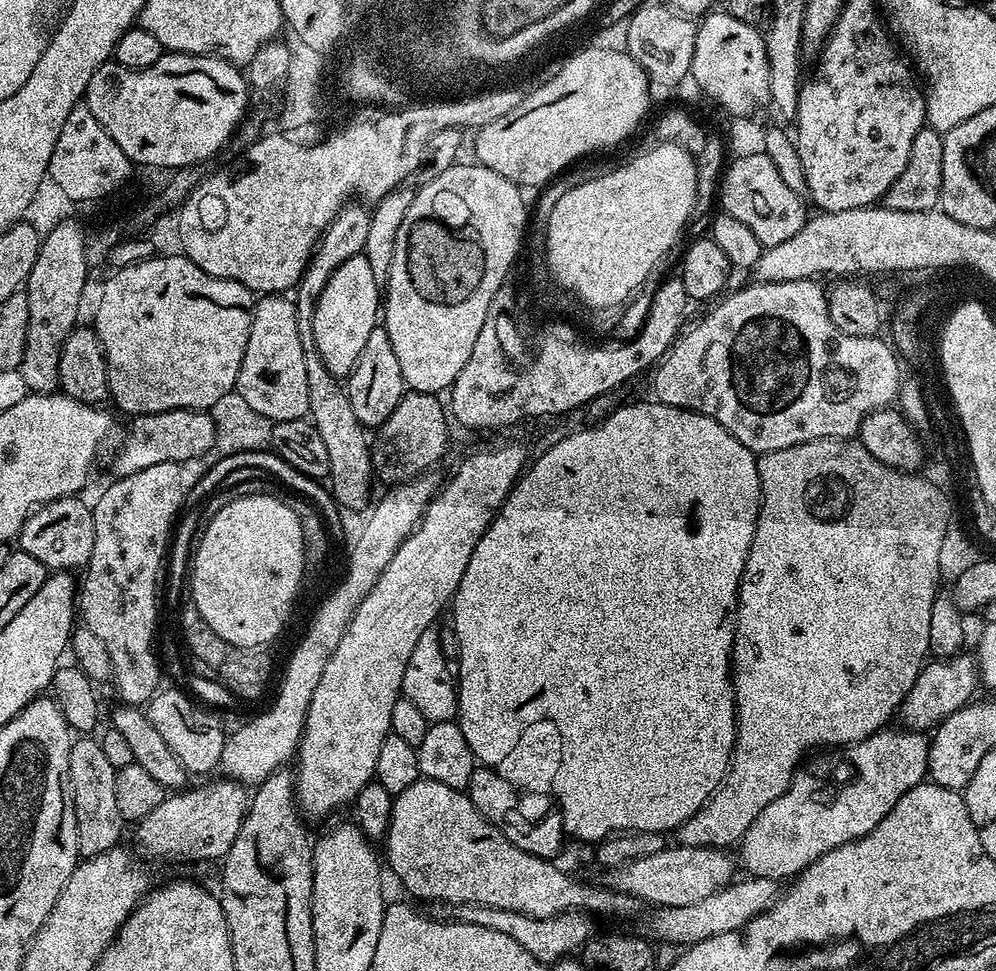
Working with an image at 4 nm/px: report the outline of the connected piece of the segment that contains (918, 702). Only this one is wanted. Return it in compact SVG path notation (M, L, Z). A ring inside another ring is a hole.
M971 655L933 659L925 663L918 678L914 678L914 686L910 686L906 698L900 703L898 720L904 723L901 725L905 729L921 734L935 730L943 720L950 718L950 714L963 708L975 697L972 695L975 694L976 688L978 689L978 673L975 659Z

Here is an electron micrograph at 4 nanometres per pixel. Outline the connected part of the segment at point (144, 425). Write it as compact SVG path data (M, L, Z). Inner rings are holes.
M175 408L165 412L145 412L131 417L128 433L112 460L112 476L119 478L138 474L146 466L158 466L158 462L174 462L181 466L187 460L207 457L215 442L215 422L207 411L195 408Z

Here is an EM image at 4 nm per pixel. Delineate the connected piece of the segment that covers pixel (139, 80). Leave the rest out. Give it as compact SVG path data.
M168 52L154 66L146 70L130 70L121 64L109 62L90 78L86 93L88 109L98 122L122 146L133 165L173 168L188 168L208 160L228 139L240 124L248 108L249 81L245 73L229 60L220 56L191 56L188 52Z

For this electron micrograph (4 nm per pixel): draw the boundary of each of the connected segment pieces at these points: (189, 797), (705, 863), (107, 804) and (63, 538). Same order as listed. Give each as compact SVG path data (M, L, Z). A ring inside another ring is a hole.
M227 778L219 779L212 780L201 788L189 787L165 795L156 809L150 810L150 814L146 814L146 818L135 825L136 844L141 852L139 855L153 856L156 860L217 859L216 861L227 856L230 846L234 846L234 838L238 838L250 796L245 785Z
M666 846L658 854L646 854L637 860L627 860L617 868L607 869L607 887L637 901L645 900L656 908L669 908L702 902L702 898L710 898L710 894L720 892L732 883L732 860L725 849L675 847Z
M73 739L68 755L68 787L72 790L81 857L97 856L121 843L120 831L126 828L126 824L118 814L118 802L114 795L116 770L110 766L106 754L102 754L99 739Z
M79 495L51 500L48 504L29 512L18 537L19 551L38 558L49 570L77 570L87 565L94 550L94 518L91 507L80 501Z

